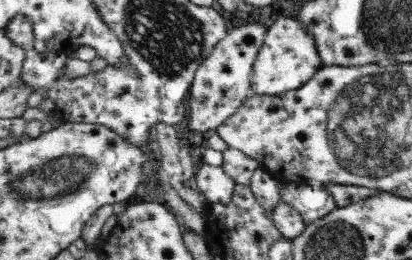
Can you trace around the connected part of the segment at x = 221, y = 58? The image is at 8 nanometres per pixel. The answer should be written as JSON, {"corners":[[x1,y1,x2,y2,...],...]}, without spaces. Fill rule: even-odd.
{"corners":[[247,21,237,26,211,50,208,58,198,67,189,94,188,128,195,132,213,133,251,96,251,74,259,49,267,34,265,23]]}

